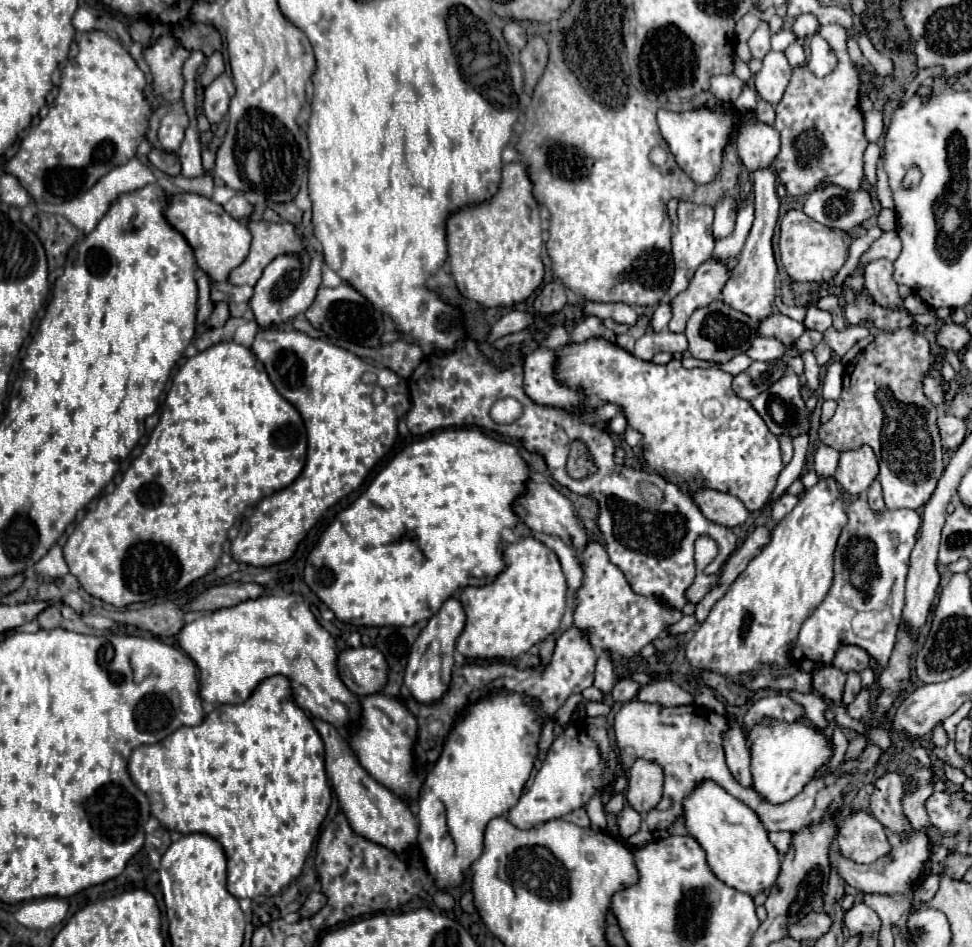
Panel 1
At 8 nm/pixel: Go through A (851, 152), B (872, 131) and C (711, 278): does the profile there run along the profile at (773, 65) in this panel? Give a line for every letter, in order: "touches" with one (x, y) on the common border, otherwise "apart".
A: touches (785, 88)
B: apart
C: apart

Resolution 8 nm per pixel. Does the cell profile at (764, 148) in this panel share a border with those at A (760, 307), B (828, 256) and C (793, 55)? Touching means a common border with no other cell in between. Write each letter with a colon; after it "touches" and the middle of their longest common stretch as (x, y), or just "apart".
A: touches (759, 167)
B: apart
C: apart

